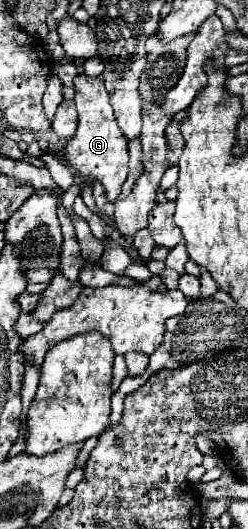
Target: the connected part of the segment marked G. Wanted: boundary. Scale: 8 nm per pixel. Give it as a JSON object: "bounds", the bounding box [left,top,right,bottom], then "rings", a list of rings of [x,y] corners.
{"bounds":[63,74,127,202],"rings":[[[79,74],[75,80],[75,106],[79,112],[79,124],[75,136],[67,142],[63,152],[63,162],[79,176],[83,182],[101,182],[107,200],[113,202],[121,194],[121,186],[127,178],[127,138],[119,130],[113,108],[109,104],[109,94],[103,86],[103,78],[89,78]]]}

